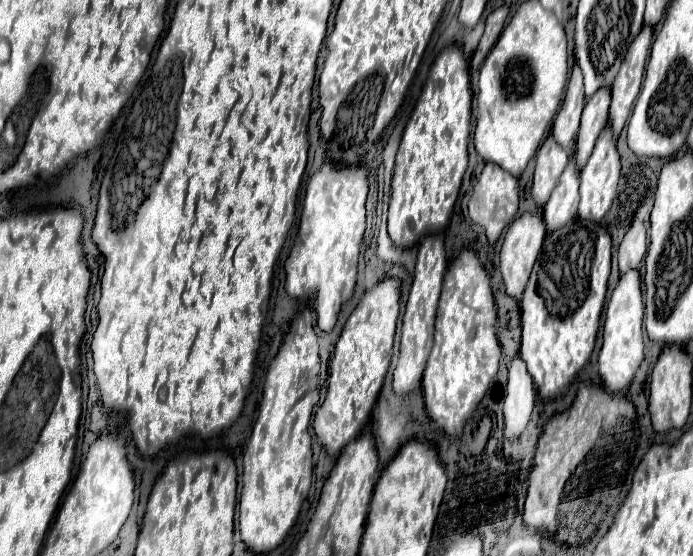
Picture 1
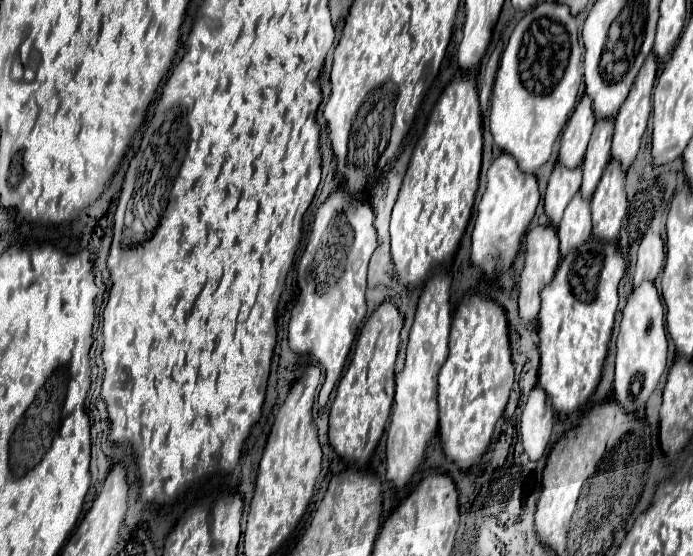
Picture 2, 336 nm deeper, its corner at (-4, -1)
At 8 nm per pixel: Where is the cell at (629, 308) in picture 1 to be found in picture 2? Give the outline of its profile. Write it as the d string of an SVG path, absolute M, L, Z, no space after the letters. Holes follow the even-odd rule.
M644 281L628 297L628 303L622 309L622 323L620 323L620 335L618 335L616 347L618 347L618 353L616 353L614 397L626 411L638 413L644 409L648 397L656 389L656 385L658 385L658 381L666 369L666 353L668 353L664 305L660 301L660 295L658 295L654 283ZM634 379L642 381L642 391L640 391L640 395L630 397L630 385Z

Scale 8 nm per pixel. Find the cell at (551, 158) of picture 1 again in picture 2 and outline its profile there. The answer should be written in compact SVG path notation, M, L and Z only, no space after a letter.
M556 163L544 197L546 215L550 217L554 227L558 225L558 221L562 221L562 213L570 199L580 191L580 185L582 185L582 167L566 169L560 163Z

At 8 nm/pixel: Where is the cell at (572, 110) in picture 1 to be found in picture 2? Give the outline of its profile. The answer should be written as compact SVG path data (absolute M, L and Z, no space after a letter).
M584 95L562 133L560 155L558 155L560 165L574 169L584 161L584 153L586 153L594 123L596 123L596 117L592 111L592 99Z

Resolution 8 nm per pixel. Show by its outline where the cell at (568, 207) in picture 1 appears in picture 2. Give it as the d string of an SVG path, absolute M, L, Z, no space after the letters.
M580 193L574 195L574 199L568 203L566 213L558 225L558 237L560 237L560 253L566 257L572 249L586 243L586 239L592 233L592 219L590 219L590 201L580 197Z

